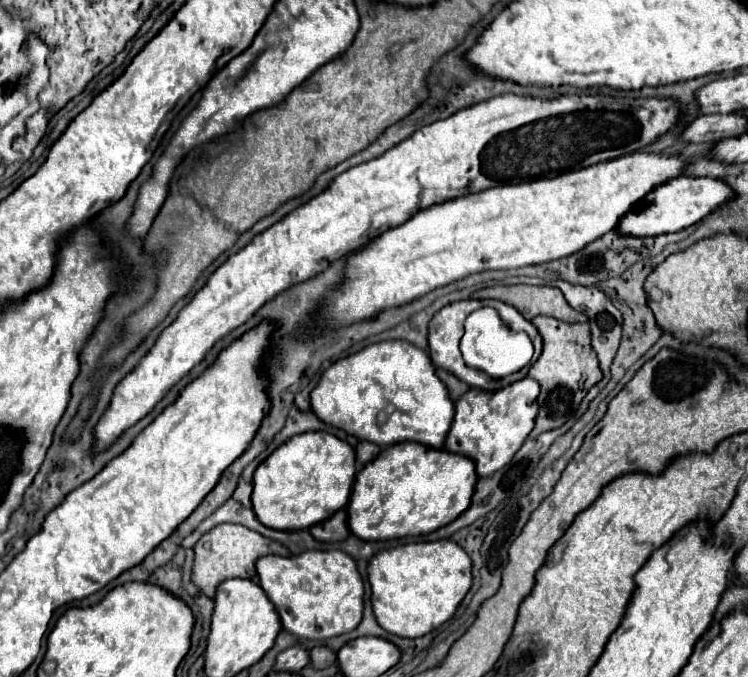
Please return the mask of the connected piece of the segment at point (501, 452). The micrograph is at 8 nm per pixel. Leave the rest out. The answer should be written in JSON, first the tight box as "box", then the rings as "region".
{"box":[444,377,540,479],"region":[[[524,377],[498,391],[470,389],[454,403],[456,415],[448,431],[444,449],[472,459],[480,479],[494,475],[498,469],[502,469],[512,461],[516,451],[526,441],[528,433],[534,429],[534,419],[538,413],[538,405],[536,405],[538,393],[540,393],[540,385],[530,377]]]}

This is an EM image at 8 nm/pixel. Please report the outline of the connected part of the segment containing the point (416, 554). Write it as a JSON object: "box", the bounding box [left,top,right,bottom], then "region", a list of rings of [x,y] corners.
{"box":[368,541,472,639],"region":[[[444,541],[406,543],[376,553],[368,561],[372,609],[378,625],[398,637],[416,639],[448,621],[472,585],[472,561],[462,547]]]}

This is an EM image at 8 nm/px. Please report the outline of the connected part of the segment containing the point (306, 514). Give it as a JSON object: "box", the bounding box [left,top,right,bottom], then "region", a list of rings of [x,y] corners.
{"box":[252,431,356,531],"region":[[[326,431],[294,435],[256,467],[252,479],[254,513],[266,527],[278,531],[308,529],[346,507],[354,475],[356,453],[348,443]]]}

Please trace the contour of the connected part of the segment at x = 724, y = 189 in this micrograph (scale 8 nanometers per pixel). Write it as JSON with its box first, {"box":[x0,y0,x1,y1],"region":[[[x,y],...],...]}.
{"box":[616,175,732,237],"region":[[[680,175],[670,179],[670,183],[662,183],[654,191],[650,191],[650,195],[644,197],[644,205],[642,203],[636,205],[622,217],[622,223],[618,223],[616,231],[620,235],[642,235],[642,237],[674,233],[698,223],[730,197],[732,197],[730,187],[718,179]]]}

